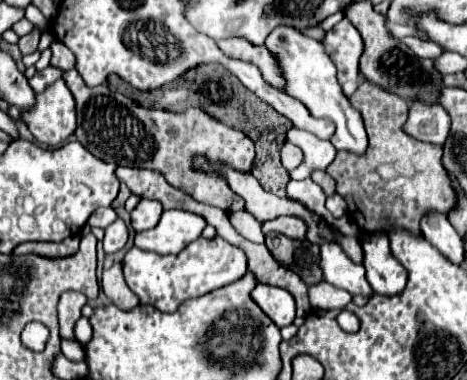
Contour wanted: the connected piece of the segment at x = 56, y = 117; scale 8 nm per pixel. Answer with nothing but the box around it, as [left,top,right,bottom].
[21,79,77,147]

